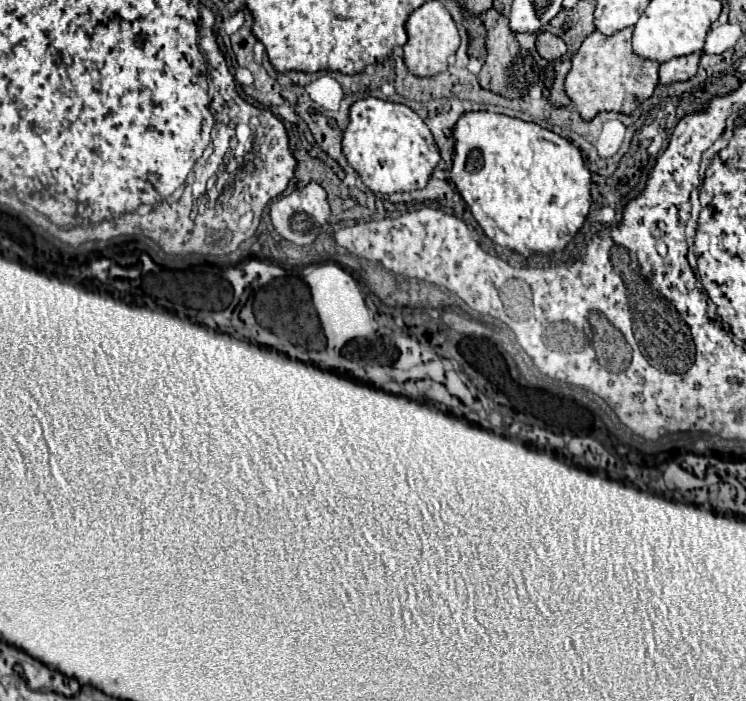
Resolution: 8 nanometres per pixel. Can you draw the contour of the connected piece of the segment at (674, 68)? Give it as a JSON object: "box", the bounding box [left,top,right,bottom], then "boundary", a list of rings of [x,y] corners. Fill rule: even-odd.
{"box":[660,54,700,84],"boundary":[[[690,54],[682,58],[672,58],[660,64],[660,84],[690,80],[692,76],[696,76],[698,62],[700,62],[700,54]]]}

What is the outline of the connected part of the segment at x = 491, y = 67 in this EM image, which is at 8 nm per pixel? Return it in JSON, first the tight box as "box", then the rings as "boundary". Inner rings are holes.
{"box":[478,8,538,98],"boundary":[[[492,8],[492,10],[484,12],[484,14],[480,14],[480,20],[484,22],[486,32],[488,32],[488,36],[486,36],[488,56],[486,56],[486,64],[482,66],[482,70],[478,74],[480,86],[484,90],[490,90],[490,92],[500,94],[504,98],[522,98],[522,96],[526,96],[528,90],[532,88],[532,84],[538,82],[538,74],[534,70],[532,56],[526,50],[520,52],[520,44],[514,38],[506,16],[502,16],[500,12],[496,12]]]}

